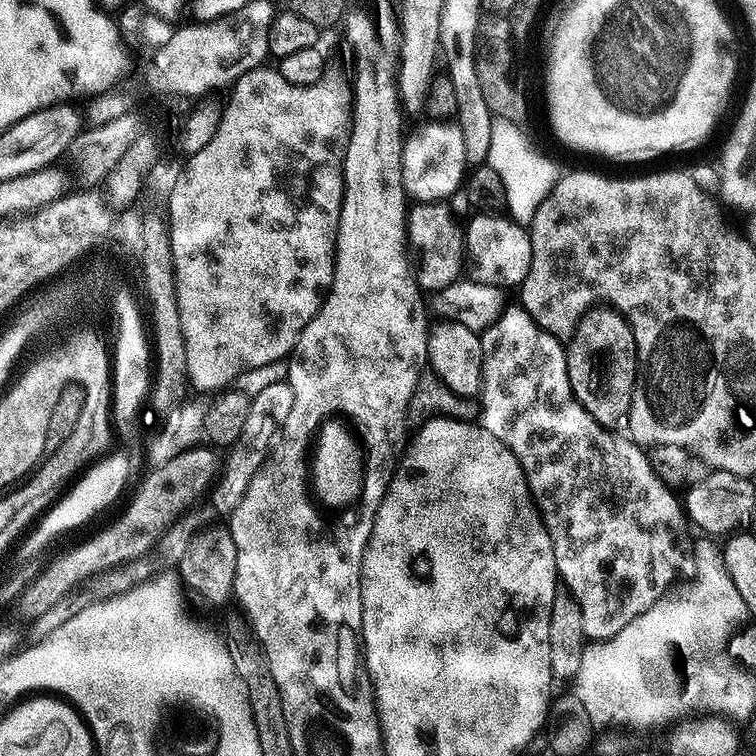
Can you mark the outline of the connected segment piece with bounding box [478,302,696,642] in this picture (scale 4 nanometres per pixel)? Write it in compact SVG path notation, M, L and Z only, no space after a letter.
M512 302L512 305L505 307L492 324L489 324L483 332L479 333L480 345L482 346L482 358L484 359L484 386L482 389L482 407L478 417L482 427L494 434L498 442L505 444L518 458L522 470L526 474L526 482L529 490L532 491L532 500L540 512L542 522L550 534L550 542L554 546L554 562L556 563L556 575L559 583L578 602L582 610L582 626L584 635L589 641L602 641L614 638L616 634L634 618L638 618L644 611L650 610L659 600L669 595L668 587L675 580L683 576L695 577L696 574L696 553L692 536L688 533L690 521L684 511L681 497L673 489L654 474L654 470L648 461L648 452L635 440L619 432L612 432L609 428L603 428L590 413L578 402L574 390L570 386L568 377L568 354L565 345L548 332L544 332L530 318L530 314L519 303Z

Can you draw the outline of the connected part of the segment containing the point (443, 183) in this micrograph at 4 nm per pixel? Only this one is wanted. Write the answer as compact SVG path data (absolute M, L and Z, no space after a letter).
M432 118L403 141L400 169L405 193L418 202L444 202L447 196L461 191L469 167L462 130L451 119Z

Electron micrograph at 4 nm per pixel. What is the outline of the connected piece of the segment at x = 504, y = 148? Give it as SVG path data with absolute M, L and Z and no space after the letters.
M493 119L490 126L490 148L487 164L502 180L504 191L503 207L507 215L516 224L531 225L538 206L547 198L550 190L556 185L558 171L556 164L544 152L539 152L532 145L525 129L513 122Z

